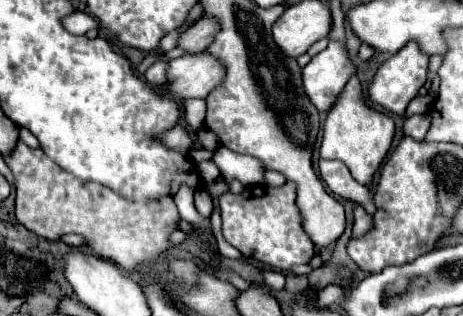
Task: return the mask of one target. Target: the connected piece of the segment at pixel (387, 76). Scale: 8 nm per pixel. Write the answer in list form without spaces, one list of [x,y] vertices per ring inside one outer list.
[[[410,42],[408,46],[404,46],[404,50],[396,52],[378,68],[372,84],[368,86],[368,98],[390,112],[404,116],[408,102],[418,94],[420,86],[426,82],[426,74],[428,74],[428,54],[422,54],[418,46]]]

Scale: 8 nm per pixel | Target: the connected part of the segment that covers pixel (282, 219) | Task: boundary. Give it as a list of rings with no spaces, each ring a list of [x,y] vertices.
[[[292,182],[280,188],[248,186],[240,194],[224,192],[218,200],[222,212],[222,236],[238,248],[244,258],[252,258],[268,268],[286,272],[294,264],[308,264],[314,256],[314,244],[302,230],[300,212],[296,208],[296,190]]]

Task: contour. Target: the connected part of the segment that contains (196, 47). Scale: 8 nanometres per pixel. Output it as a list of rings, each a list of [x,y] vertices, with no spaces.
[[[200,18],[196,24],[192,24],[186,32],[180,34],[176,46],[182,48],[186,54],[204,52],[208,44],[214,40],[216,32],[218,32],[218,26],[216,22],[212,22],[212,18]]]

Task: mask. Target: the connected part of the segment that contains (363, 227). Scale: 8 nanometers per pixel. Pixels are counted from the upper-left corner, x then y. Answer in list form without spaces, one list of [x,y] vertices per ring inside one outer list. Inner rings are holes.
[[[356,206],[354,208],[354,236],[362,236],[362,234],[366,234],[370,228],[372,228],[372,216],[368,216],[366,212],[364,212],[364,208],[360,208],[360,206]]]

